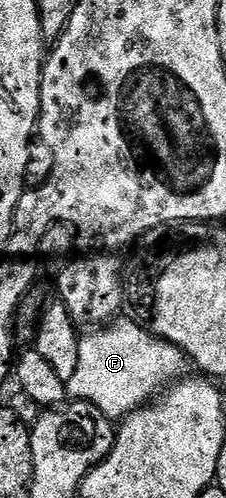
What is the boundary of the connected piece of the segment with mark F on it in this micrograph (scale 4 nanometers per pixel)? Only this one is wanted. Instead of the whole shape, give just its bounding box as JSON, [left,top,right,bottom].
[66,317,190,421]

